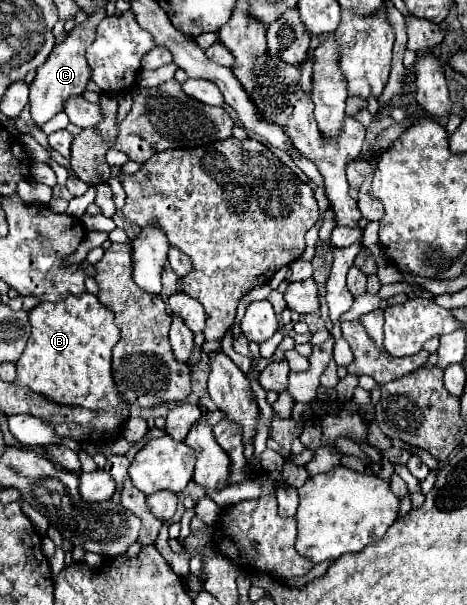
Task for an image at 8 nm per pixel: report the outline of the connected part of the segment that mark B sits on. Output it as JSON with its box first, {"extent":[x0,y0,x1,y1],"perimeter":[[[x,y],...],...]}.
{"extent":[16,294,130,412],"perimeter":[[[94,294],[68,296],[58,304],[42,302],[30,310],[30,324],[32,336],[16,362],[16,386],[32,388],[48,402],[64,406],[116,412],[130,408],[130,404],[122,404],[112,378],[112,348],[120,340],[120,330],[114,324],[114,314]]]}

